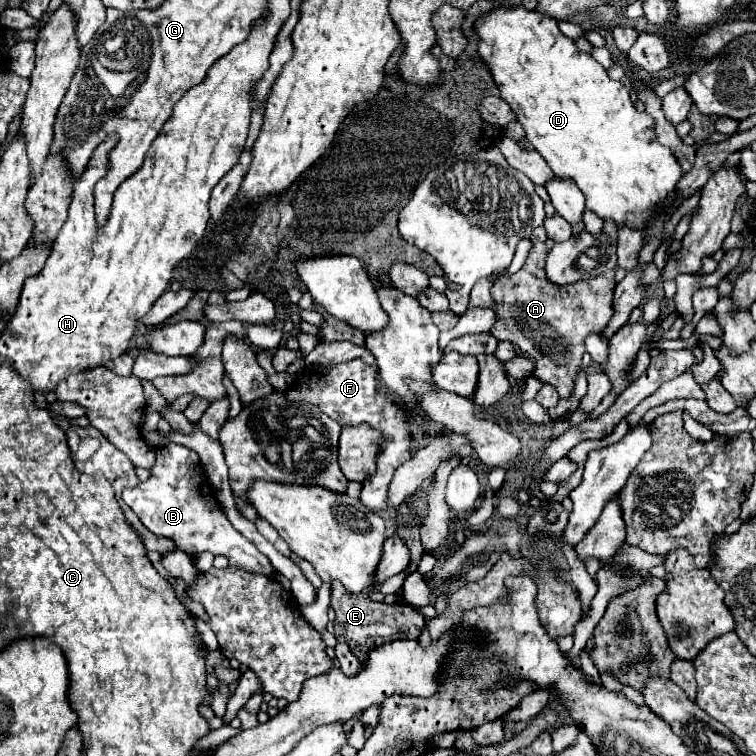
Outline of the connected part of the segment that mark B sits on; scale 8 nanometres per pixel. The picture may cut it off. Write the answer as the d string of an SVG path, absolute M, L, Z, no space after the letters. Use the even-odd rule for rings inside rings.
M177 443L159 447L151 477L133 489L125 489L121 497L151 533L171 537L181 551L189 555L199 555L203 551L225 555L231 567L255 571L257 575L275 575L271 561L229 523L217 499L213 499L215 495L207 483L203 465L199 463L199 455L189 447L179 447Z

